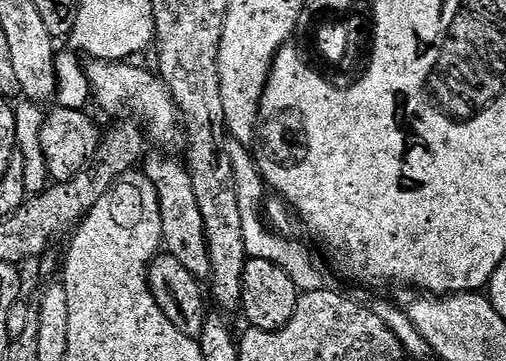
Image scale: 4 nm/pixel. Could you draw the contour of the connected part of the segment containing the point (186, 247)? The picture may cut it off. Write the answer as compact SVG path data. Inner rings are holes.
M149 154L143 160L142 170L146 177L158 189L158 201L162 209L162 231L164 233L164 247L167 254L178 257L194 277L204 281L212 274L212 261L210 249L206 239L206 229L202 217L202 209L198 207L198 201L194 197L194 185L192 174L183 162L176 159L167 159L164 155Z

